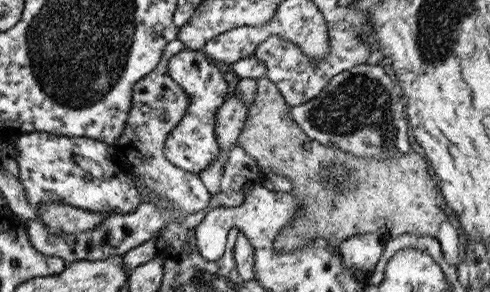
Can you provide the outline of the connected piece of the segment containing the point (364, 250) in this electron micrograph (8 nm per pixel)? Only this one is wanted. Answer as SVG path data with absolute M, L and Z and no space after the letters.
M375 233L352 235L339 244L349 275L370 275L380 260L386 238Z

